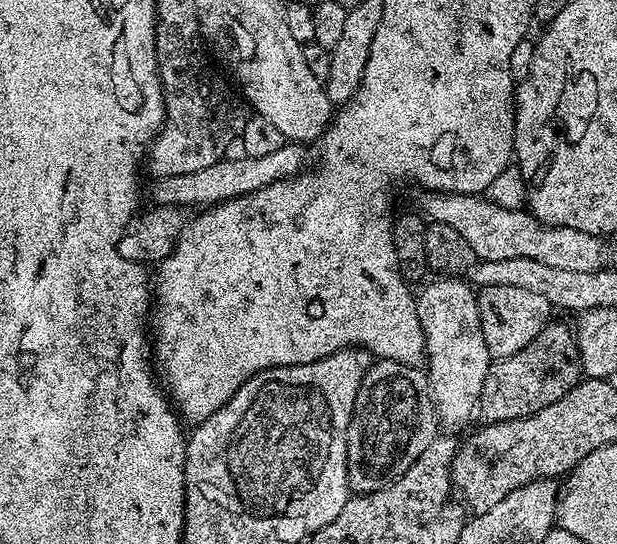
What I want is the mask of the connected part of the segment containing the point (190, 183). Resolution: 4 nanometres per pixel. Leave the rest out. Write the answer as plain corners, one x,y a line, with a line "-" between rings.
287,143
274,151
272,155
259,155
245,159
229,159
211,163
211,167
202,167
199,171
191,171
187,175
167,175
156,178
157,186
153,189
153,197
158,206
201,205
197,207
212,207
232,197
245,197
249,193
259,191
276,181
288,181
306,168
306,146
301,143

